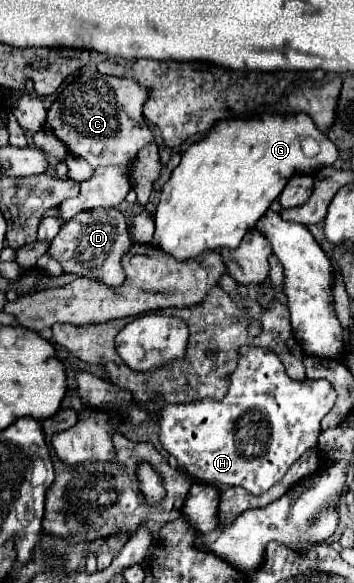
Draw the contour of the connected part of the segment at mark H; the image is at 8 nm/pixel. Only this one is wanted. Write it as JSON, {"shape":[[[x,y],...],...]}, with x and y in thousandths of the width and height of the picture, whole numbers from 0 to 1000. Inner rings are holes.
{"shape":[[[695,595],[672,612],[672,630],[650,647],[650,667],[633,684],[559,684],[531,695],[475,695],[452,712],[452,767],[480,777],[503,801],[542,825],[576,832],[689,835],[706,849],[734,849],[785,828],[814,801],[842,791],[864,770],[887,767],[904,746],[904,722],[938,702],[949,671],[927,654],[831,654],[808,643],[791,612],[746,595]]]}

